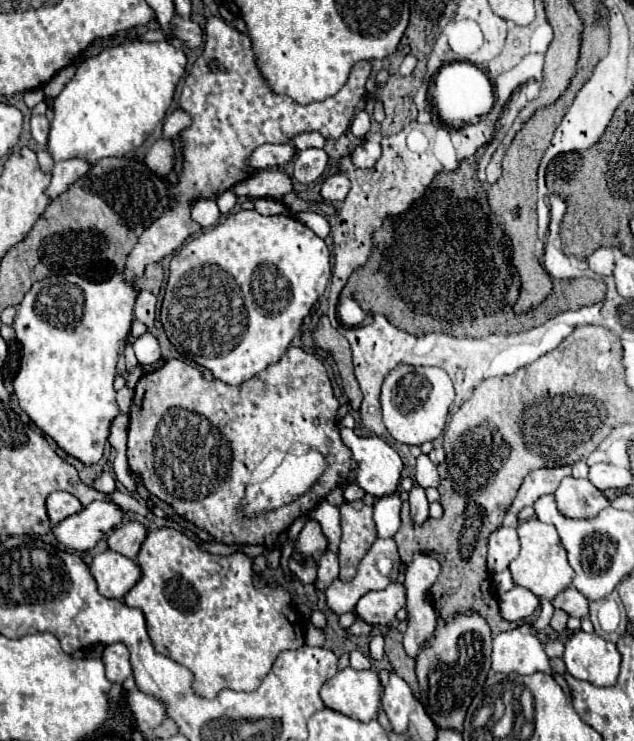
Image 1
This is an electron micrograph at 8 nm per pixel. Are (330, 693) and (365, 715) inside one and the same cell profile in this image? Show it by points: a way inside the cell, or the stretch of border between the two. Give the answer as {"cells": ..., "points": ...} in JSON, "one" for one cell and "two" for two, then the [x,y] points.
{"cells":"one","points":[[346,708]]}

